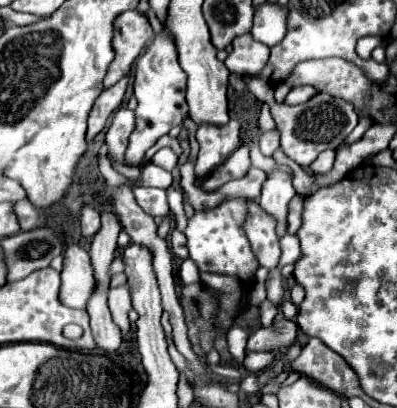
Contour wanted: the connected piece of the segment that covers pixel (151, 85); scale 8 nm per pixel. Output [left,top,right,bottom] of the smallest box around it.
[126,22,188,166]

